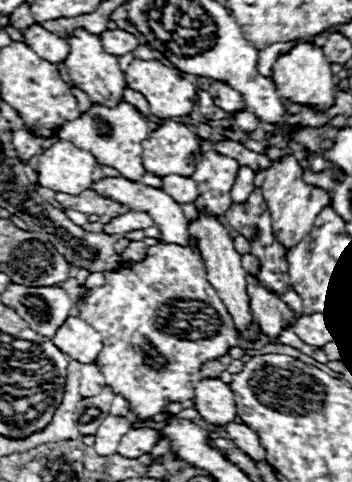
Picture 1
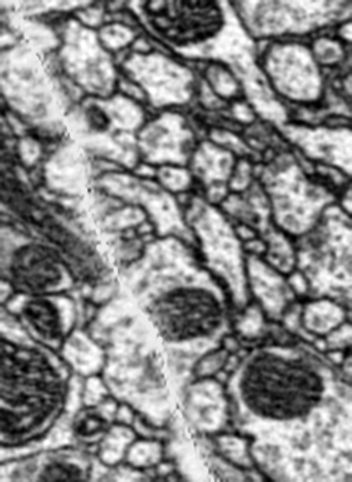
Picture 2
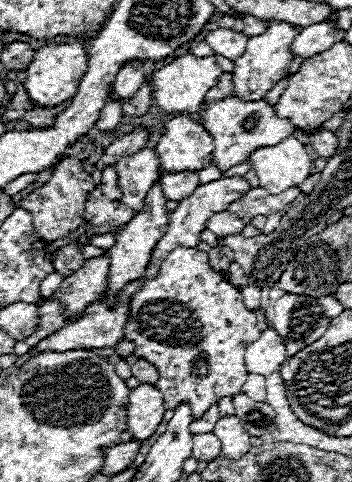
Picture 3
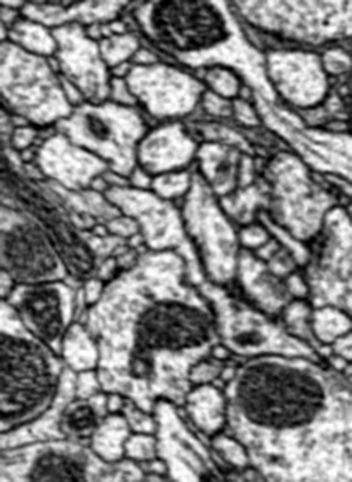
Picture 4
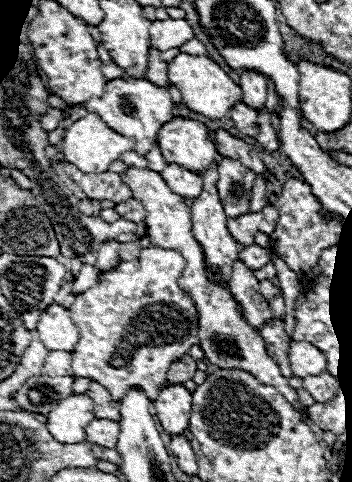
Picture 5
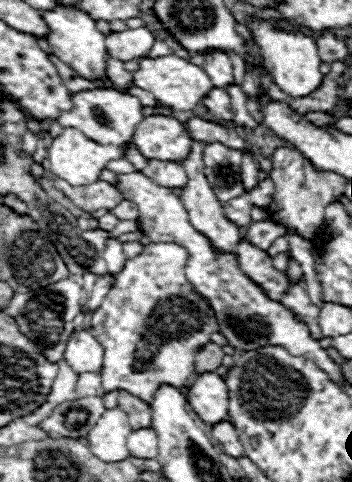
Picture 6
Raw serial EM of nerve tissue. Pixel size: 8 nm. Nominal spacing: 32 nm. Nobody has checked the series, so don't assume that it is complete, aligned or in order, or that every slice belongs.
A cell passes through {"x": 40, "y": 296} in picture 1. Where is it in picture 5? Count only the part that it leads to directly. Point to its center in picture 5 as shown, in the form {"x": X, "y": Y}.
{"x": 32, "y": 283}

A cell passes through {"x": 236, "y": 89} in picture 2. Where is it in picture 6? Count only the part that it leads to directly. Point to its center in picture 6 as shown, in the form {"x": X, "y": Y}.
{"x": 218, "y": 66}

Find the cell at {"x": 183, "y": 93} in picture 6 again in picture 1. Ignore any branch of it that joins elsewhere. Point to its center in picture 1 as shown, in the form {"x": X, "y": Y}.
{"x": 168, "y": 94}

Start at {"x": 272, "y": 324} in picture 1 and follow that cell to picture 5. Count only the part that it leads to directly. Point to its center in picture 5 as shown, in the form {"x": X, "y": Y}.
{"x": 245, "y": 287}

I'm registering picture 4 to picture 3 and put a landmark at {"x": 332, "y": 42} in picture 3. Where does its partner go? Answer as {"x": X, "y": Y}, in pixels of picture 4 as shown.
{"x": 21, "y": 43}

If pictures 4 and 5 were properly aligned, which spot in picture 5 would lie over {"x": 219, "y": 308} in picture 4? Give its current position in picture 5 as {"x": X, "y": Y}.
{"x": 208, "y": 310}

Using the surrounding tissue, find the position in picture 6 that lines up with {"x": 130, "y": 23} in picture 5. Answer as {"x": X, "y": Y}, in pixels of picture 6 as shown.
{"x": 83, "y": 37}

